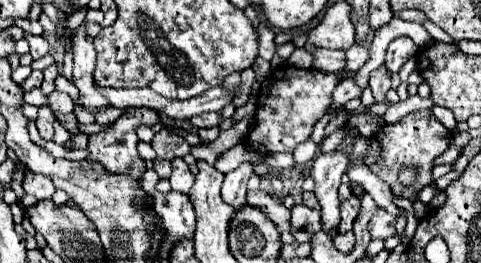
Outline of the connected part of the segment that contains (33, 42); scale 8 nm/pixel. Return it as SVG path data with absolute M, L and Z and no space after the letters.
M24 33L24 39L28 41L30 45L30 55L32 59L40 59L48 53L48 41L42 37L42 35L30 35L30 33Z

